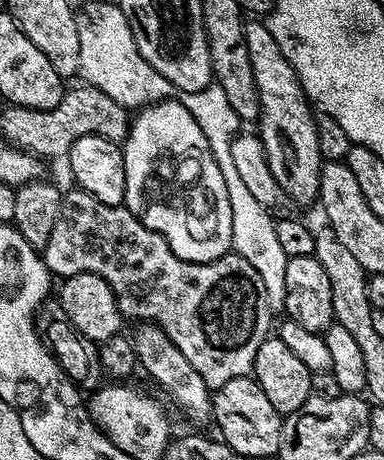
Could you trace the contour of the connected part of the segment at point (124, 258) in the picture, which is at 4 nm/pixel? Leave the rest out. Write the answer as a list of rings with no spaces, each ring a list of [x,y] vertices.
[[[73,188],[70,194],[68,191],[62,197],[59,220],[55,220],[55,229],[51,231],[51,240],[47,240],[43,257],[50,275],[57,277],[58,274],[58,279],[64,280],[76,274],[94,274],[107,280],[115,292],[122,319],[137,318],[133,320],[152,322],[167,332],[171,344],[187,356],[187,364],[194,366],[195,372],[199,372],[211,388],[227,384],[227,380],[250,377],[255,352],[259,352],[259,344],[270,337],[271,315],[267,292],[263,292],[259,272],[255,272],[247,260],[232,252],[214,262],[179,260],[179,256],[171,252],[167,240],[163,240],[159,232],[148,230],[124,205],[103,204],[83,189]]]

